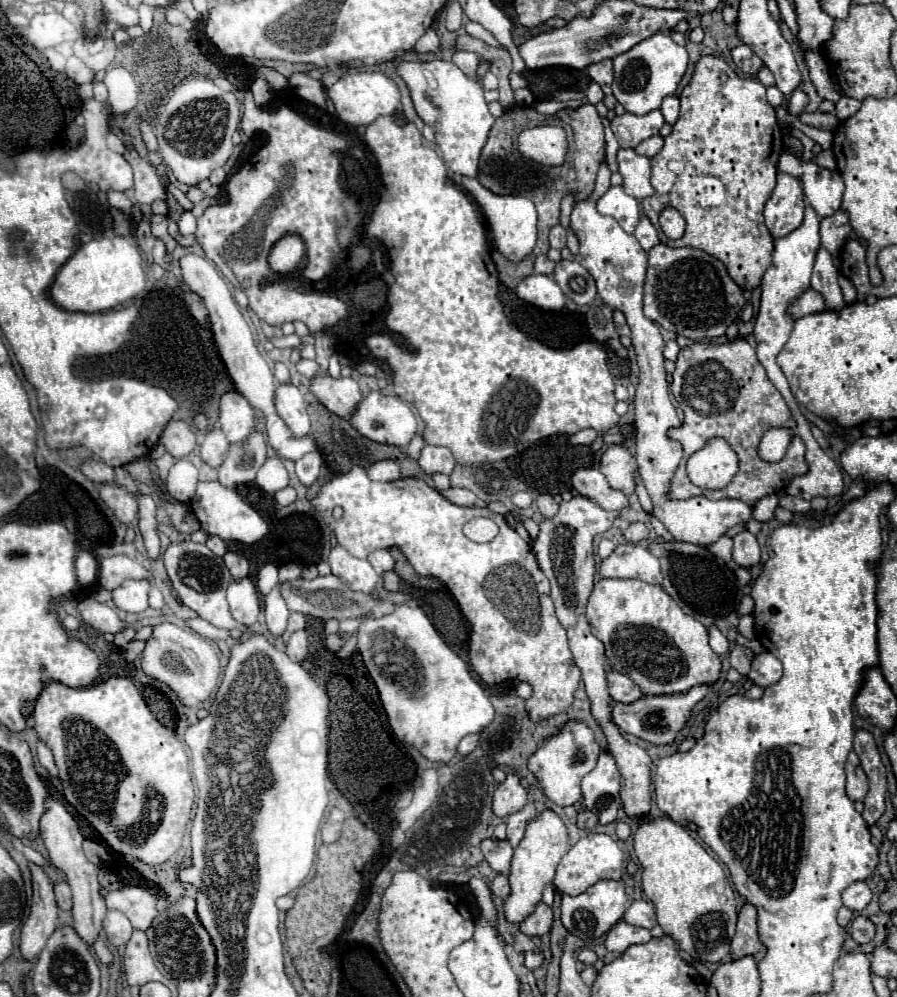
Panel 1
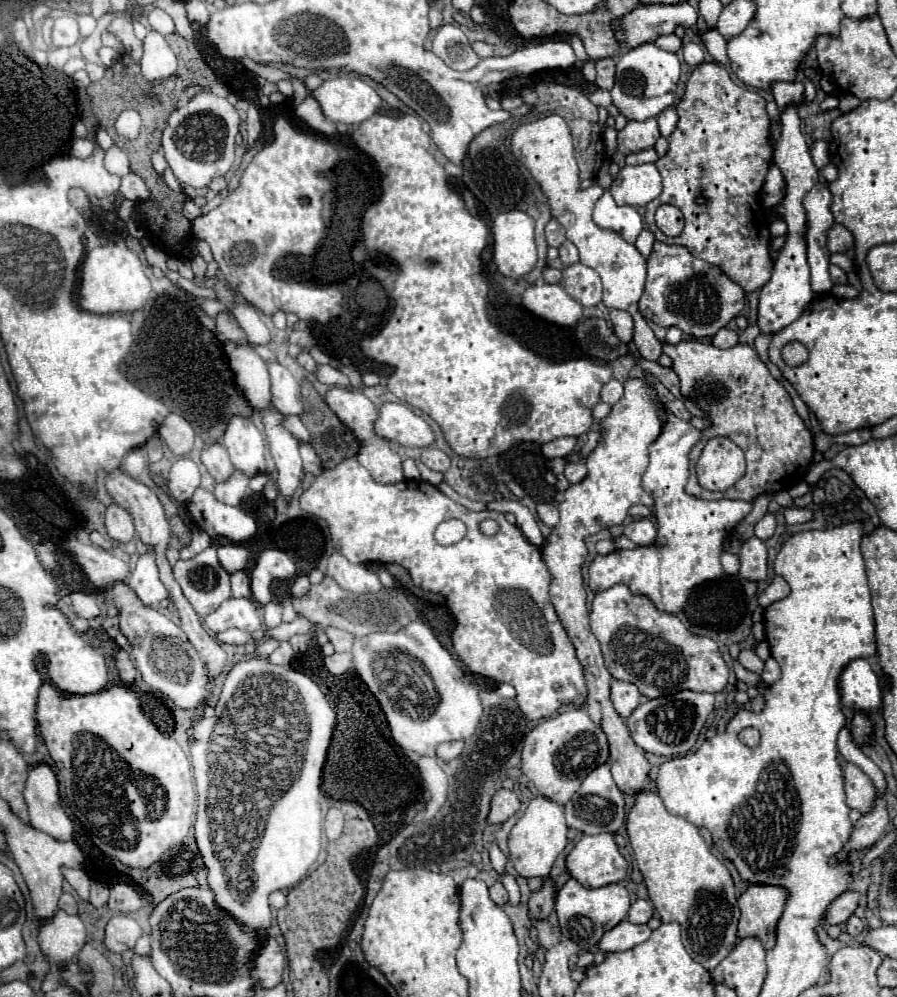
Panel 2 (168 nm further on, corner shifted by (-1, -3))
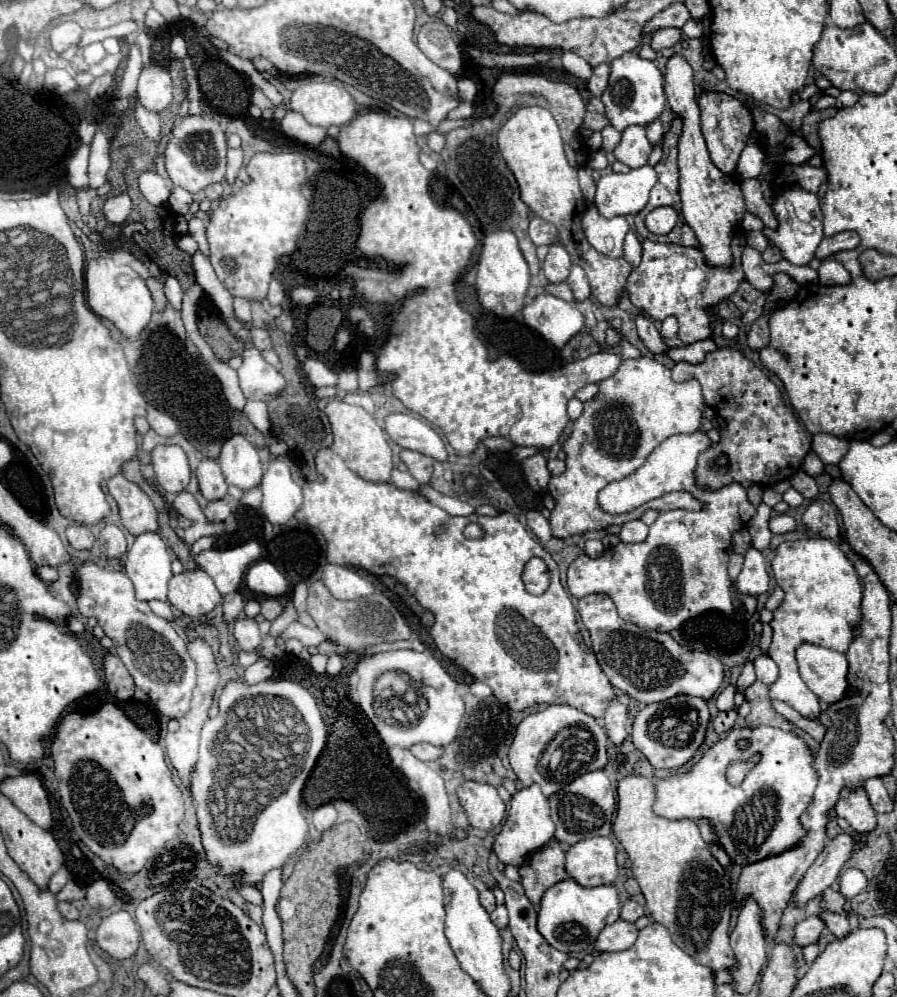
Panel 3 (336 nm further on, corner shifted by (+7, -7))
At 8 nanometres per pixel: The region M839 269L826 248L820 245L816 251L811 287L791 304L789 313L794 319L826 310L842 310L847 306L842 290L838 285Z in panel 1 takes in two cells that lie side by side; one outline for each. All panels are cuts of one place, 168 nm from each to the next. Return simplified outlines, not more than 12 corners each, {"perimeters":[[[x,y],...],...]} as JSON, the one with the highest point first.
{"perimeters":[[[820,245],[811,287],[824,296],[826,310],[847,306],[838,285],[839,269]],[[810,287],[791,304],[797,319],[824,309],[824,296]]]}

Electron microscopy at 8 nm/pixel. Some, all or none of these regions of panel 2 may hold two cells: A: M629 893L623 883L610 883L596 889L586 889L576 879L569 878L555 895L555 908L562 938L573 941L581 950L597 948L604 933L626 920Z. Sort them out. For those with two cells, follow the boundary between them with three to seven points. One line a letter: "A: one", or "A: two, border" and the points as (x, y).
A: one

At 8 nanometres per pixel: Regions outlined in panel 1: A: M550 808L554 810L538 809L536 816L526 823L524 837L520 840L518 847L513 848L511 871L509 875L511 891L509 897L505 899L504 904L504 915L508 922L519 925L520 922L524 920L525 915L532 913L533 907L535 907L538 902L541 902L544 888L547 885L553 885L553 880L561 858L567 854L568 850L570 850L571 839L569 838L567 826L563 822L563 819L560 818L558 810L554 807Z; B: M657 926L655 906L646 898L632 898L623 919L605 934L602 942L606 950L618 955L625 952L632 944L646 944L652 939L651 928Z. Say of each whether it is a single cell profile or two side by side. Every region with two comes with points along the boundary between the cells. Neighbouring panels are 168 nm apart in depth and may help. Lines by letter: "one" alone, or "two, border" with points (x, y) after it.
A: one
B: two, border (622, 919), (636, 925), (649, 930)

